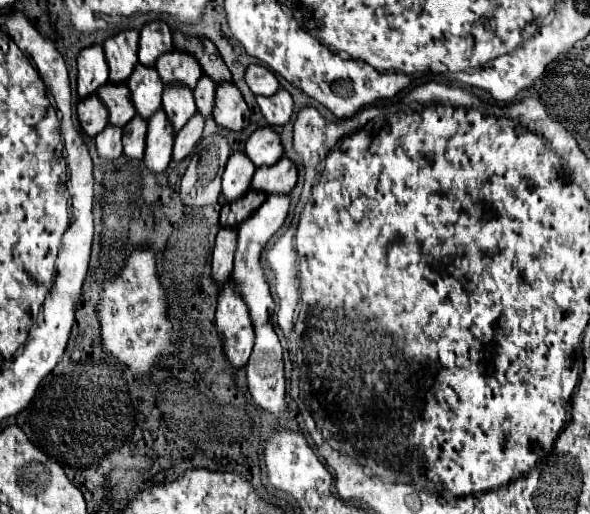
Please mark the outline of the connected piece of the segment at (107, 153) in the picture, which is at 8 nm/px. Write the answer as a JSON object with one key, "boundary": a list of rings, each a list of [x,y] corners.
{"boundary":[[[107,125],[107,127],[95,137],[99,157],[103,157],[103,159],[107,159],[107,161],[115,161],[117,157],[121,157],[121,153],[123,153],[121,135],[123,135],[123,127],[117,129],[117,125]]]}

